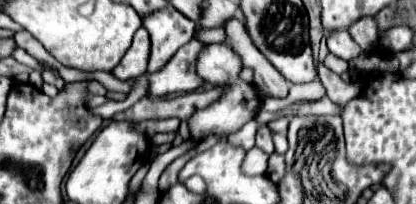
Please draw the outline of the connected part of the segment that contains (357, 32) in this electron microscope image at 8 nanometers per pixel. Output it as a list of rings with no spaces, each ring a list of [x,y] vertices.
[[[361,17],[357,19],[355,23],[351,23],[347,27],[351,39],[363,49],[363,51],[369,51],[369,49],[375,49],[377,47],[377,41],[379,41],[379,27],[375,23],[373,17]]]

